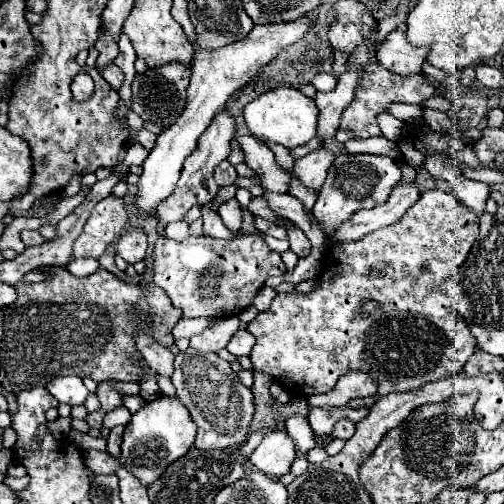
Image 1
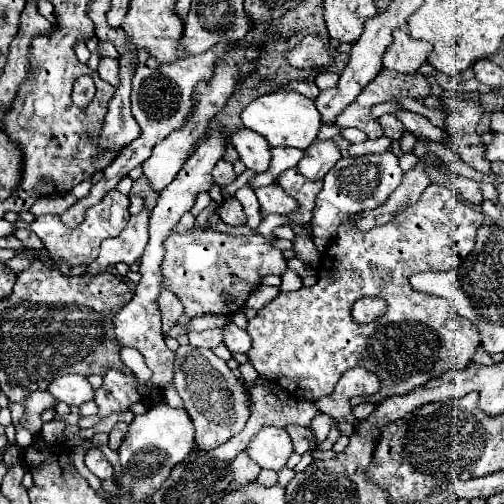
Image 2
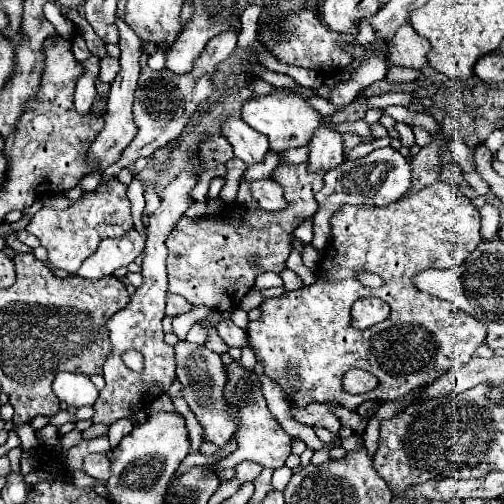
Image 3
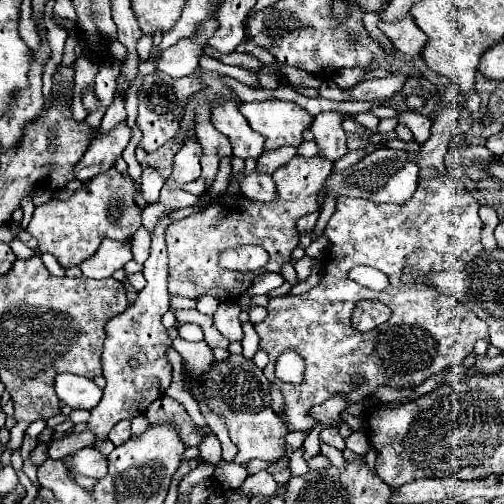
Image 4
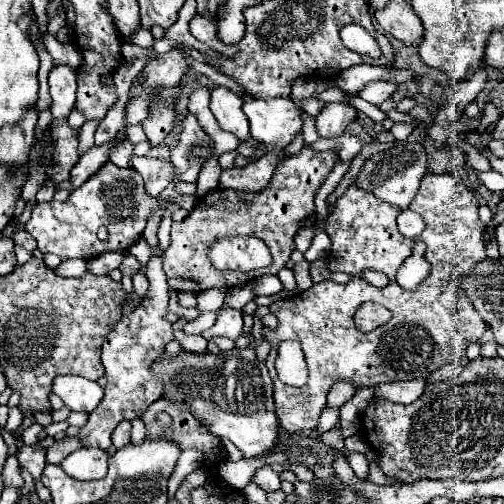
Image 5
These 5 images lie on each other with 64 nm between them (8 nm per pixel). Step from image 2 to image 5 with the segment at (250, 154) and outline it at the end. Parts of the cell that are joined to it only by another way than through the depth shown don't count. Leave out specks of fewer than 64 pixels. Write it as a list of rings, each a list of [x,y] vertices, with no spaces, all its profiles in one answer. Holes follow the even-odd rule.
[[[216,86],[212,90],[210,110],[216,116],[222,130],[232,132],[234,136],[240,138],[240,146],[238,146],[236,152],[242,154],[242,156],[250,156],[254,152],[254,148],[258,146],[258,142],[250,138],[248,118],[242,112],[242,96],[238,96],[230,88]]]

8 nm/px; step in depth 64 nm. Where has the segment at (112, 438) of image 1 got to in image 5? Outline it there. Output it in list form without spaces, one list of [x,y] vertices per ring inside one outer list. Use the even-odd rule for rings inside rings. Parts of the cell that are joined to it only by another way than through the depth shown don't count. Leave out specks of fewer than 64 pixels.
[[[122,420],[116,426],[116,432],[112,432],[112,444],[116,448],[124,448],[126,444],[130,444],[130,430],[132,430],[132,422],[130,420]]]

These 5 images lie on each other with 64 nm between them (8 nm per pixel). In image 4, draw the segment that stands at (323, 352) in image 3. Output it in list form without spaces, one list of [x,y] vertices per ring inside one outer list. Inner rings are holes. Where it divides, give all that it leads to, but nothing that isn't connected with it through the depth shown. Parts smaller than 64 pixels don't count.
[[[438,176],[430,180],[420,180],[420,188],[416,190],[416,198],[412,198],[408,204],[398,206],[398,204],[378,204],[362,198],[350,198],[342,196],[336,204],[336,212],[330,218],[324,234],[330,238],[330,252],[326,260],[326,276],[322,282],[300,294],[300,296],[280,296],[280,298],[270,298],[268,304],[268,316],[264,322],[254,324],[258,336],[260,336],[260,346],[268,352],[270,362],[264,368],[264,374],[268,380],[278,380],[274,376],[274,360],[282,354],[286,348],[296,348],[298,354],[306,362],[306,378],[300,386],[294,384],[284,384],[278,382],[280,392],[284,396],[284,414],[282,420],[290,432],[296,430],[312,430],[316,426],[316,420],[310,416],[310,408],[314,404],[322,404],[328,400],[334,392],[354,392],[354,402],[372,394],[380,384],[396,384],[396,388],[406,388],[406,386],[418,386],[422,384],[428,376],[438,374],[440,370],[448,366],[460,364],[474,348],[474,342],[478,338],[488,336],[488,324],[480,318],[474,316],[472,310],[464,308],[462,302],[454,302],[450,296],[444,296],[436,292],[436,288],[428,286],[426,276],[430,272],[442,272],[450,268],[464,268],[470,264],[472,258],[476,258],[484,248],[480,242],[480,218],[478,218],[478,200],[466,190],[462,180],[454,180],[448,176]],[[414,220],[414,228],[406,230],[402,222]],[[408,260],[416,260],[420,268],[420,276],[414,280],[414,284],[406,286],[400,282],[402,268],[406,266]],[[354,266],[372,266],[380,272],[384,272],[390,278],[390,286],[382,292],[374,292],[370,288],[360,286],[354,280],[348,280],[348,272]],[[360,300],[382,300],[388,304],[392,310],[392,316],[386,324],[380,324],[372,328],[370,332],[358,332],[350,324],[350,316],[354,306]],[[354,376],[362,376],[364,384],[354,386],[352,380]]]

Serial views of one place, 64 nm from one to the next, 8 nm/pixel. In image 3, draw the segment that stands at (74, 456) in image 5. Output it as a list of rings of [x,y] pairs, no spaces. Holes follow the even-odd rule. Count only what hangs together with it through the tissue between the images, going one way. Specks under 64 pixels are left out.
[[[88,454],[88,456],[84,456],[82,458],[82,470],[88,476],[92,476],[92,478],[96,478],[100,482],[108,480],[108,476],[110,476],[108,456],[106,454]]]

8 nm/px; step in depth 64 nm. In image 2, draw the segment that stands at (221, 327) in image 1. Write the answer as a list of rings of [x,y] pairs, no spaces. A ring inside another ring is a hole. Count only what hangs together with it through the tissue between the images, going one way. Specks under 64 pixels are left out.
[[[220,328],[204,330],[204,332],[190,332],[188,338],[190,338],[190,344],[198,346],[198,348],[214,348],[214,346],[218,346],[222,342]]]

